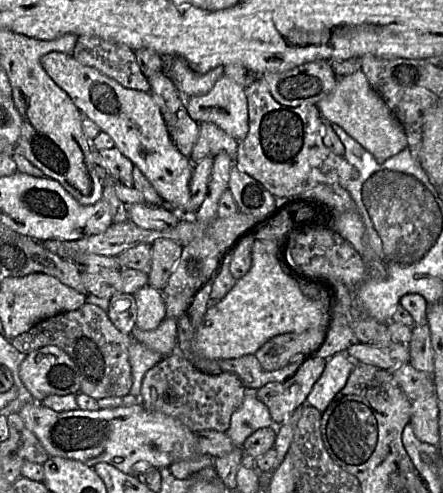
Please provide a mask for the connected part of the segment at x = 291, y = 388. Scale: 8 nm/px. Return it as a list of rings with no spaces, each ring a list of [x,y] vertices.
[[[308,356],[303,358],[302,365],[290,379],[268,383],[257,390],[256,397],[268,407],[275,426],[289,422],[293,412],[306,404],[326,364],[326,359]]]

